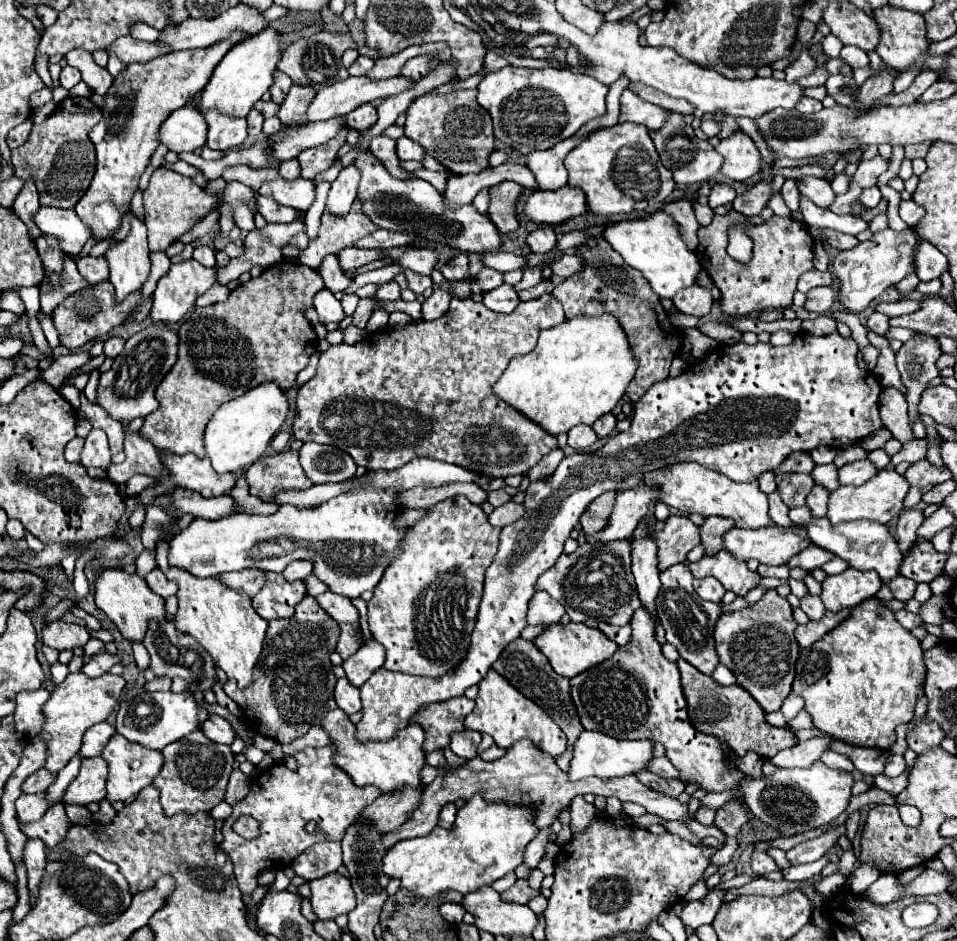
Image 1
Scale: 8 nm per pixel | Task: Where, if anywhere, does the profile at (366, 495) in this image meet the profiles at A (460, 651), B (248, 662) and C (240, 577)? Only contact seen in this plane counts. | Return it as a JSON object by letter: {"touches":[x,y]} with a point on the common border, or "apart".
{"A":{"touches":[392,560]},"B":{"touches":[182,568]},"C":{"touches":[243,569]}}

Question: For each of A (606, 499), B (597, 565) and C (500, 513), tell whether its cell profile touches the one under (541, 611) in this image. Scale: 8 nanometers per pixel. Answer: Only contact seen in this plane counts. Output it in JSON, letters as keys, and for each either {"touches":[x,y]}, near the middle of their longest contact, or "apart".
{"A":"apart","B":{"touches":[553,598]},"C":"apart"}

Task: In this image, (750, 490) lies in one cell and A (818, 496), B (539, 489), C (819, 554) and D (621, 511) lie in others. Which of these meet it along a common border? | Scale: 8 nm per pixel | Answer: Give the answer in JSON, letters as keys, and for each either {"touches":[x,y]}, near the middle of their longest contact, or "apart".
{"A":"apart","B":{"touches":[700,465]},"C":"apart","D":{"touches":[653,487]}}

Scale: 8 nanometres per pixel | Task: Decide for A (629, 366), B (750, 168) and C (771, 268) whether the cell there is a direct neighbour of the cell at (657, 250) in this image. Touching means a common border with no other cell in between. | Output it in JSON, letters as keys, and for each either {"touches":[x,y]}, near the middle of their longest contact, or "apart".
{"A":"apart","B":"apart","C":{"touches":[698,259]}}

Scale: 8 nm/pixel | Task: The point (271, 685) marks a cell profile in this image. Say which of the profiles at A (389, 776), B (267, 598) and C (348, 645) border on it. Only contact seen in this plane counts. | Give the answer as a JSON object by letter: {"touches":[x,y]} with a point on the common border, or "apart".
{"A":{"touches":[327,713]},"B":{"touches":[292,614]},"C":{"touches":[338,637]}}

